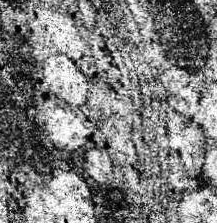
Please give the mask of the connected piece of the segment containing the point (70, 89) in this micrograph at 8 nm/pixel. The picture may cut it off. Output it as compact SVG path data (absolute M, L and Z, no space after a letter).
M54 54L42 64L42 82L58 100L78 106L86 100L88 80L66 54Z

